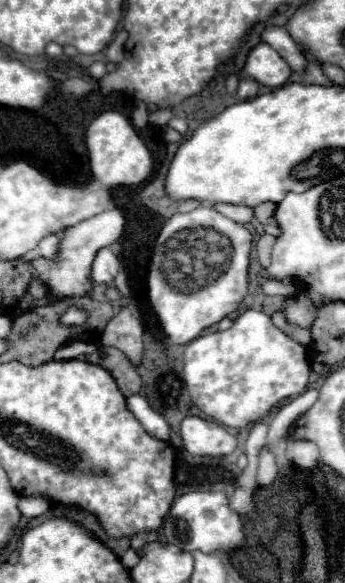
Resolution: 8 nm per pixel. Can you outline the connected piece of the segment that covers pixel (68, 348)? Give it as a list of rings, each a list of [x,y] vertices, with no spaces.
[[[73,340],[62,345],[55,353],[54,360],[61,361],[74,359],[80,356],[87,356],[96,351],[97,346],[90,342],[84,342],[85,340]]]

